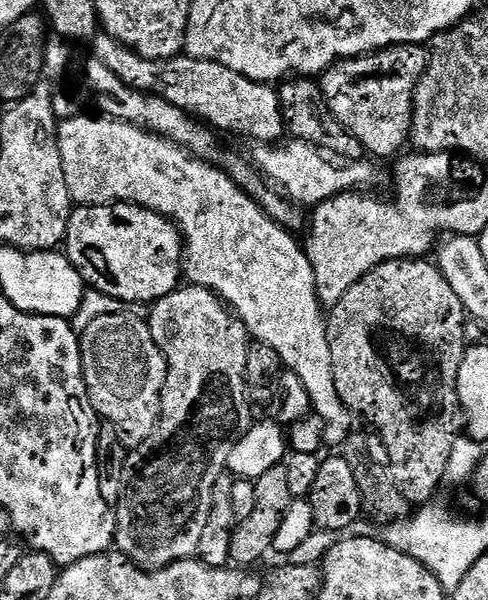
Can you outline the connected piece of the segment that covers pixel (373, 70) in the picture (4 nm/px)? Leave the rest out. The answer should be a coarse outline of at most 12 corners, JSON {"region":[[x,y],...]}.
{"region":[[427,46],[337,59],[333,119],[370,156],[405,150]]}

